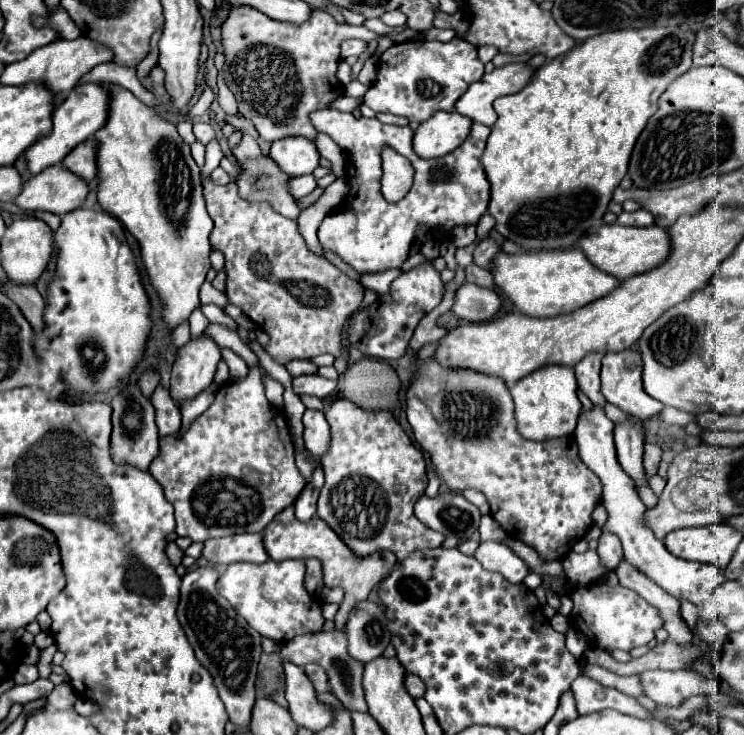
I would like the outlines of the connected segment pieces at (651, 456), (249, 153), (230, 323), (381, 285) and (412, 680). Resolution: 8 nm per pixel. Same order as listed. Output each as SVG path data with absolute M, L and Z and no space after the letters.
M645 443L645 459L643 459L643 465L645 465L645 471L647 471L649 477L657 473L661 455L663 455L663 447L659 443Z
M243 134L241 143L232 149L233 155L239 159L257 158L261 155L261 149L257 141L247 134Z
M214 304L203 305L201 311L211 323L218 323L236 331L236 323L218 306Z
M391 269L391 271L385 271L381 275L361 275L361 285L365 289L373 289L379 295L383 295L383 293L389 293L393 279L397 279L399 275L401 275L399 269Z
M407 673L407 675L405 675L405 689L407 689L407 693L409 693L413 699L419 699L419 697L425 695L425 683L423 683L423 679L419 679L419 677L413 675L413 673Z

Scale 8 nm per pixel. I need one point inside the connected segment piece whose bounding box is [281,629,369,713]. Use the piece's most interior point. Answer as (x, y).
(329, 649)

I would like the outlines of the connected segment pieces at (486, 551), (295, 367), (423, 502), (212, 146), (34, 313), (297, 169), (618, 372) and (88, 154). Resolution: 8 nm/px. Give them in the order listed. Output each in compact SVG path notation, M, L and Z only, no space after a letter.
M481 543L475 551L475 559L483 565L483 569L501 573L511 583L521 583L529 573L527 563L519 555L515 555L505 543Z
M295 359L287 365L287 369L291 371L292 377L298 377L306 374L313 374L318 371L318 366L307 359Z
M443 493L433 499L421 497L415 503L417 519L433 531L443 533L445 537L455 535L459 541L469 539L479 527L479 511L459 493Z
M217 139L209 141L209 143L207 143L207 159L205 159L205 167L203 167L203 171L201 171L201 177L211 175L211 171L219 167L219 161L221 161L221 159L223 159L223 151L221 151Z
M5 285L3 293L11 295L11 299L15 299L15 303L23 311L23 315L27 317L27 321L31 323L35 333L43 331L43 327L45 327L45 319L43 319L45 301L43 301L43 297L39 295L39 291L35 287L31 287L31 285L25 285L25 287Z
M281 139L271 145L269 157L289 177L309 175L319 165L317 147L307 139Z
M621 351L621 353L607 353L603 357L601 367L601 393L607 403L617 405L625 413L637 417L639 421L647 421L651 417L657 417L663 411L663 403L649 397L641 385L641 355L637 351Z
M87 139L79 143L63 161L61 165L81 177L83 181L95 179L95 139Z

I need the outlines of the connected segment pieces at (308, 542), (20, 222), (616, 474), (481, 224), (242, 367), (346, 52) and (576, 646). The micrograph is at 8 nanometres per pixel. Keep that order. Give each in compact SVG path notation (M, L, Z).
M293 505L287 507L287 511L281 511L269 525L263 535L263 543L267 549L267 555L273 561L283 561L283 559L305 559L305 557L317 557L323 563L323 575L325 575L325 585L327 587L343 587L345 589L345 601L339 607L339 613L335 617L335 627L343 629L343 623L347 621L347 615L351 607L365 599L369 591L379 585L391 571L391 567L397 563L395 555L387 549L375 551L367 557L355 555L339 537L337 533L323 523L319 517L313 517L307 523L301 523L293 515Z
M17 219L7 227L7 231L1 239L3 269L11 279L15 279L19 283L31 283L31 281L39 279L41 273L47 269L53 251L55 251L53 231L41 219Z
M593 405L589 411L581 411L577 421L577 445L581 461L601 479L603 483L603 505L609 513L607 523L601 527L603 531L609 531L617 535L623 543L625 559L635 569L639 569L643 575L653 579L661 589L665 589L669 595L677 599L685 599L697 607L701 607L711 593L725 581L725 573L719 571L715 565L707 563L695 563L695 561L683 561L667 551L665 543L655 539L651 535L651 529L643 523L643 511L647 509L639 495L635 495L635 487L631 487L631 479L623 475L623 469L619 467L615 459L615 445L613 445L613 429L615 423L607 419L601 405Z
M485 214L484 216L482 216L476 226L477 238L481 240L487 237L489 231L493 229L493 226L494 226L494 218L491 215Z
M221 351L221 353L223 353L223 359L229 365L229 377L233 381L241 381L241 379L245 379L249 375L249 367L245 365L243 359L239 359L239 355L235 355L233 351Z
M345 39L343 43L341 43L341 57L343 59L347 59L347 57L351 57L351 55L361 55L363 53L363 49L367 47L367 43L365 41L359 41L359 39Z
M573 627L567 631L567 649L569 649L577 659L581 659L581 657L583 657L583 651L587 649L587 639L585 639L579 631L575 631Z

